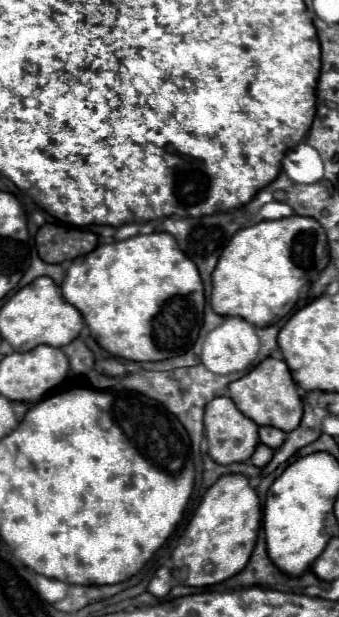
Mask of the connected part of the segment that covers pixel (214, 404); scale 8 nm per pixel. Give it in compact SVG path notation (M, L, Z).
M218 396L218 398L214 398L212 402L206 404L204 428L206 428L206 438L208 438L208 454L218 464L246 462L246 460L250 460L252 452L256 450L256 444L258 444L258 426L252 420L248 420L236 408L234 400L228 398L228 396Z

